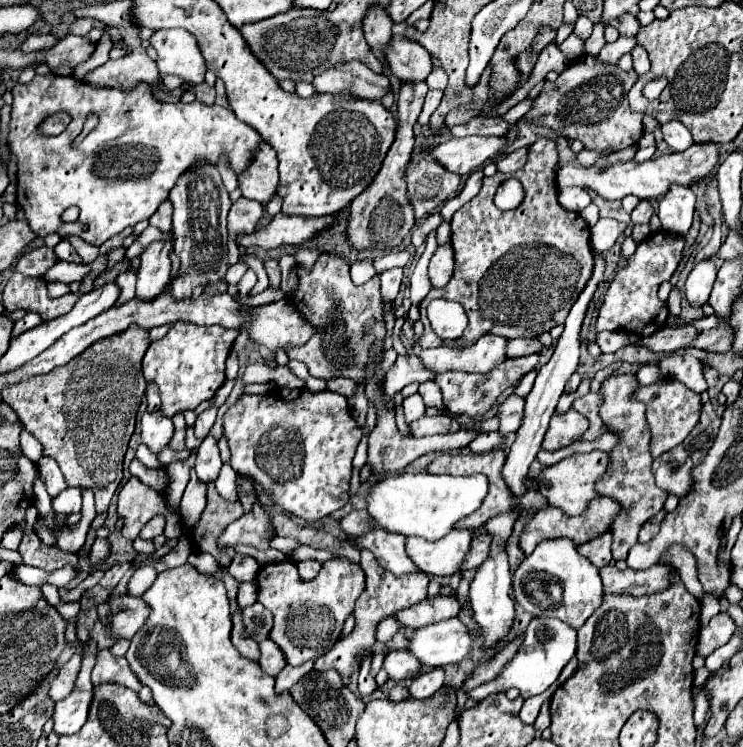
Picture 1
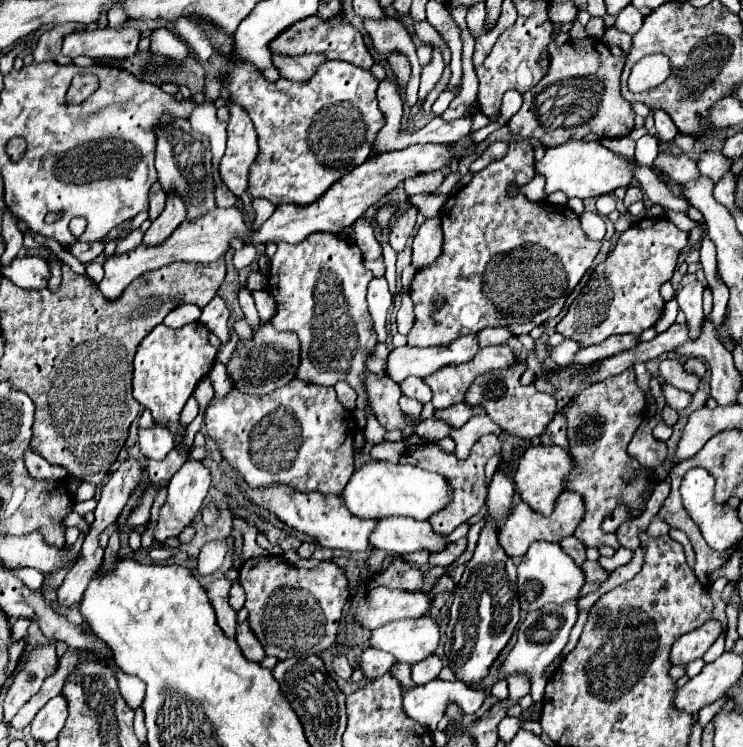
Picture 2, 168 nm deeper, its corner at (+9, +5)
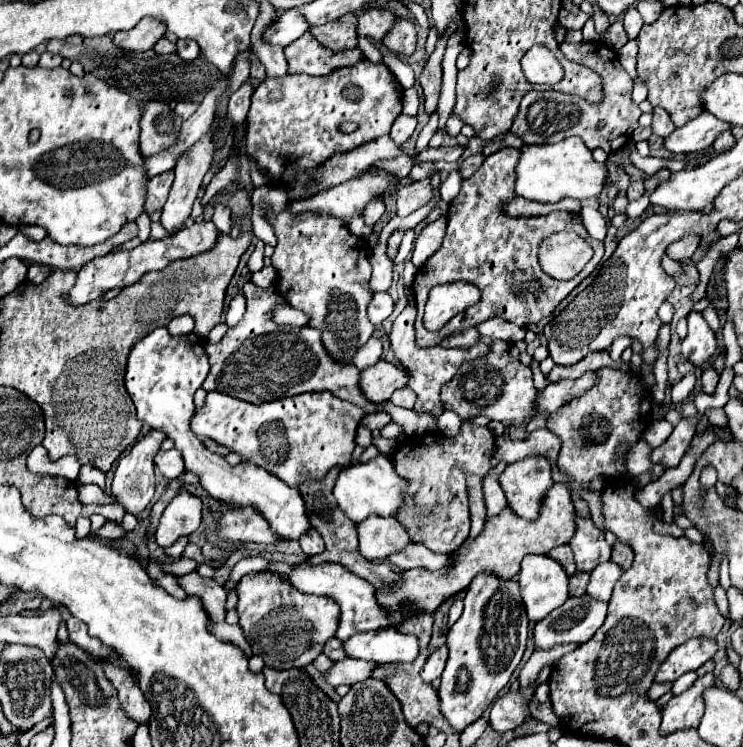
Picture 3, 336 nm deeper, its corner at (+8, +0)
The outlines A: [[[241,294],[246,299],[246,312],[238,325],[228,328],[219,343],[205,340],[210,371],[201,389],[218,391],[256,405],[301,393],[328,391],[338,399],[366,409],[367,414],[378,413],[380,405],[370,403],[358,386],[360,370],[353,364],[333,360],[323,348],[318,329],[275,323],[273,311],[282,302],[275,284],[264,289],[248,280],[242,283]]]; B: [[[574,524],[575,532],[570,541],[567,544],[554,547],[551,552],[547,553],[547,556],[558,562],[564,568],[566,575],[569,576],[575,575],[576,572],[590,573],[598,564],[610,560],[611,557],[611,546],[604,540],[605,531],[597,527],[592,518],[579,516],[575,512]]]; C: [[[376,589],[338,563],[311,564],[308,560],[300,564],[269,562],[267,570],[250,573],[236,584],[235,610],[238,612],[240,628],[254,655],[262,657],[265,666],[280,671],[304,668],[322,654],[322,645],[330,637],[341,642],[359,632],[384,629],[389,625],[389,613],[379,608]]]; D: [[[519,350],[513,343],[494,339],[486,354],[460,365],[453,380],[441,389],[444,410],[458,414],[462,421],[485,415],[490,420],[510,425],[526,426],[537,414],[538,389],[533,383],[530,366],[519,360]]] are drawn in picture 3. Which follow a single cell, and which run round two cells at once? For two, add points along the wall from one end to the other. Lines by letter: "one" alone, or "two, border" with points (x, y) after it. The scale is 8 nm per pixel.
A: one
B: two, border (566, 544), (571, 549), (577, 571)
C: two, border (267, 570), (302, 592), (328, 596), (338, 606), (335, 636)
D: one

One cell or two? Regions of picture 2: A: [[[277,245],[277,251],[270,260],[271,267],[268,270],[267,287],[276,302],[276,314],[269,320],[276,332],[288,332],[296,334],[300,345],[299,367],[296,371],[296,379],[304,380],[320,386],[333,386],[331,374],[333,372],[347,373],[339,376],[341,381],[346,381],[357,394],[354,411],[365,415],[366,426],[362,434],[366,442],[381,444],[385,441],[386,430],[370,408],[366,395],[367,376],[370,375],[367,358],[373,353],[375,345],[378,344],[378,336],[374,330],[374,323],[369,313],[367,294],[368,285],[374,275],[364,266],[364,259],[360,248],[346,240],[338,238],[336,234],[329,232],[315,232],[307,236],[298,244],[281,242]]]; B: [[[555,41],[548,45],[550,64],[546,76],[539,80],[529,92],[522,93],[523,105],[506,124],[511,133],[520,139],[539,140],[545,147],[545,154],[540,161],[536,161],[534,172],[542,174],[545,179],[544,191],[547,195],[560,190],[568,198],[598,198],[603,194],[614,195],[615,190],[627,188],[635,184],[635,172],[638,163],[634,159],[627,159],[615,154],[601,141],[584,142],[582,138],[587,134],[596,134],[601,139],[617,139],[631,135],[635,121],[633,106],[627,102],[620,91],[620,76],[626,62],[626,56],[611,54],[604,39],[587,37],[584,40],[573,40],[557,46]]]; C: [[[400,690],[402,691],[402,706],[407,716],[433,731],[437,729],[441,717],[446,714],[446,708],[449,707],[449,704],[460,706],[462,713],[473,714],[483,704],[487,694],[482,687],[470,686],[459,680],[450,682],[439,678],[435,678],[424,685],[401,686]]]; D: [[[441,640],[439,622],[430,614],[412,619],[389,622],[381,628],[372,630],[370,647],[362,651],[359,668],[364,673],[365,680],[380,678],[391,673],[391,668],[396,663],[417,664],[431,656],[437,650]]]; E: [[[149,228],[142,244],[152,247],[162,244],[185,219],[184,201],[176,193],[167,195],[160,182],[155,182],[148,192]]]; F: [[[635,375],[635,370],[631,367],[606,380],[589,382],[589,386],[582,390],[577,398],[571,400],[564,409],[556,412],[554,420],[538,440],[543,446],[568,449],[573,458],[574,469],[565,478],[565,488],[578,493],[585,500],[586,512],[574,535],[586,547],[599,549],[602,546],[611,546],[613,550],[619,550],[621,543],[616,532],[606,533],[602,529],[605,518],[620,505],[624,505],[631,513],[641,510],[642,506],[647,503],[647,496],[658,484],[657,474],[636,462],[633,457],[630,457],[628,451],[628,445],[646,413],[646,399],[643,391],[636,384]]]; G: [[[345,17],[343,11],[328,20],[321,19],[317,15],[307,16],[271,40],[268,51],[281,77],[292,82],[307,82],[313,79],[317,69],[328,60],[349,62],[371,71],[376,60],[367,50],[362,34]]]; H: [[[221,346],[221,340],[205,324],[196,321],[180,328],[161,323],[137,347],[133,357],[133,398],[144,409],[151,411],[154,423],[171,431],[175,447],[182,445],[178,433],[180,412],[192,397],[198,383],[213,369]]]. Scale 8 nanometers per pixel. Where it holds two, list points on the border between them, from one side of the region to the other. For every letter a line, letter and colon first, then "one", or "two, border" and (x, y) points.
A: one
B: two, border (581, 139), (570, 139), (558, 145), (545, 148)
C: one
D: two, border (370, 647), (377, 647), (388, 652), (396, 662)
E: two, border (168, 195), (164, 207), (151, 221)
F: two, border (564, 408), (567, 421), (565, 430), (568, 448)
G: two, border (271, 55), (285, 54), (293, 56), (303, 53), (323, 52), (328, 59)
H: one

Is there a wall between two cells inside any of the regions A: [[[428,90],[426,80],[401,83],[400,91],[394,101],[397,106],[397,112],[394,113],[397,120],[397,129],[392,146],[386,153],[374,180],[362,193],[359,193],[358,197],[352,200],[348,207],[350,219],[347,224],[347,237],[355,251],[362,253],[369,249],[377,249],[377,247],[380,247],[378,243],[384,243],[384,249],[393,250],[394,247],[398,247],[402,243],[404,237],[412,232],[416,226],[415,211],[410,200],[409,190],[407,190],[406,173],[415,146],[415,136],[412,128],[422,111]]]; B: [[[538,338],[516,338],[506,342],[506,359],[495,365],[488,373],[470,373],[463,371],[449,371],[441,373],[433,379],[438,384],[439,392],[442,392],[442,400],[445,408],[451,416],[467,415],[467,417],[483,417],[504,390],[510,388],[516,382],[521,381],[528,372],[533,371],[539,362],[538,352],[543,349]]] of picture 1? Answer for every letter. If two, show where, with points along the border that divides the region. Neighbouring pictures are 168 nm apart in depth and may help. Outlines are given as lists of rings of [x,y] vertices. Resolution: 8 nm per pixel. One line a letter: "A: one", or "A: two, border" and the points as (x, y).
A: one
B: two, border (537, 353), (533, 352), (524, 356), (506, 358)

